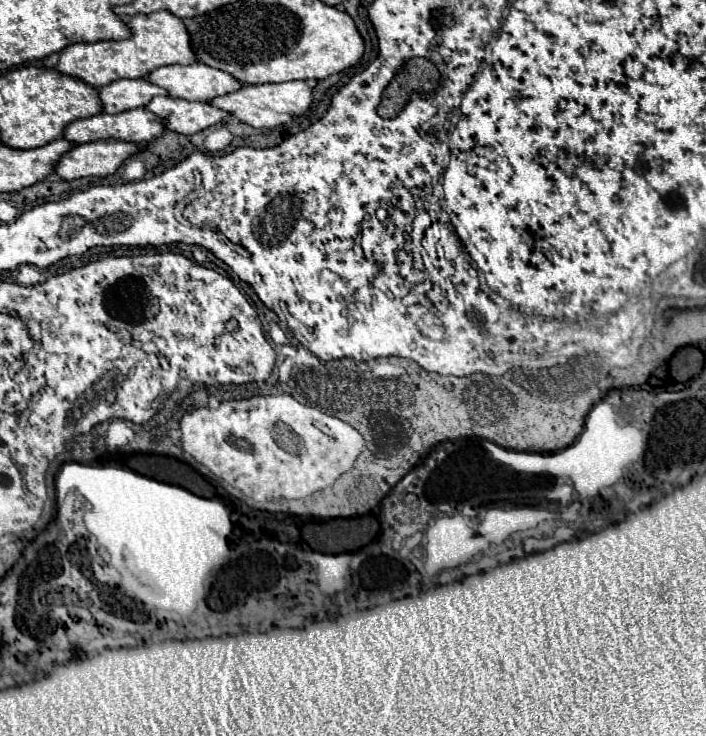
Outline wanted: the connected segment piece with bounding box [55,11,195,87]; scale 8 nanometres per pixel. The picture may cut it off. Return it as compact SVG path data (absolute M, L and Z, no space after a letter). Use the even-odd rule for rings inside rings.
M167 11L149 15L133 15L127 21L131 37L123 41L99 41L99 43L75 43L67 45L59 53L55 71L61 75L77 77L91 87L103 87L119 79L139 79L163 65L191 65L195 61L187 29L183 21Z

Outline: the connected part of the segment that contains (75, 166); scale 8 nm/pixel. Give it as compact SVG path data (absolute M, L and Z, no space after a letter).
M93 141L75 145L59 157L53 173L63 181L73 181L79 177L103 177L115 173L121 163L139 153L139 147L123 141Z

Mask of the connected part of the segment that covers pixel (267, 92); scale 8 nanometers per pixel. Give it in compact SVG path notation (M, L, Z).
M287 81L287 83L267 83L267 85L243 85L239 91L211 99L209 105L231 113L241 123L247 123L251 127L273 129L277 125L291 121L293 117L307 113L311 101L313 101L311 85L307 81Z

